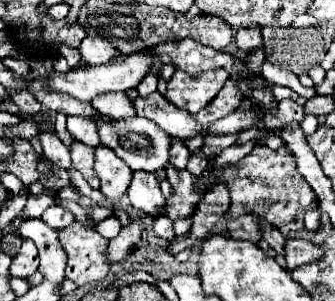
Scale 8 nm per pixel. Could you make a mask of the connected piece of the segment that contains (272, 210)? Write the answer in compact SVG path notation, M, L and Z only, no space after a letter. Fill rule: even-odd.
M255 147L247 157L243 157L237 165L231 165L225 169L225 173L219 177L219 181L227 181L231 189L231 207L227 211L229 217L239 217L243 211L253 211L263 215L269 223L281 229L285 239L295 239L301 229L295 229L295 225L303 225L299 215L303 215L309 209L317 209L317 197L313 195L309 183L299 175L295 167L295 155L287 151L287 147L281 147L277 151L271 151L269 147Z

